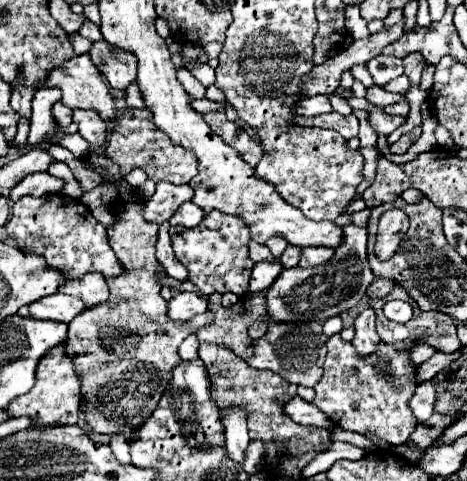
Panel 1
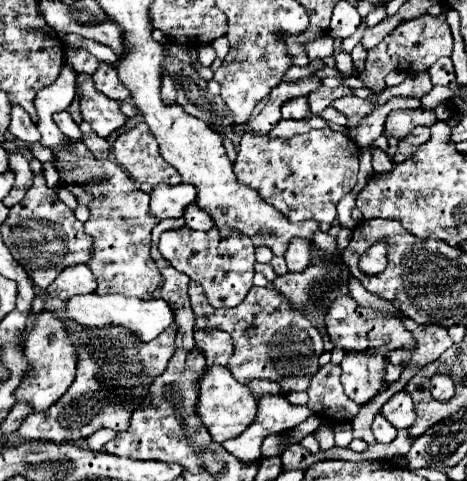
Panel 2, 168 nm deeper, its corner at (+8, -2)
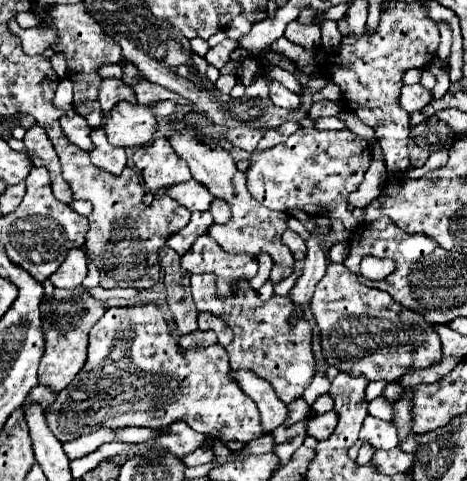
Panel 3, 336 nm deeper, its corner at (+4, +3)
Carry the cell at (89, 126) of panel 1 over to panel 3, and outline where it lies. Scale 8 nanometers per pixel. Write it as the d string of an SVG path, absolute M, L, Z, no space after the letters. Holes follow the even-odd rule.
M98 127L92 131L92 141L94 141L94 151L90 153L92 157L92 163L102 169L102 171L108 171L110 175L120 175L122 169L126 167L128 163L128 157L126 157L126 151L122 147L114 147L108 143L106 135L104 135L104 129Z

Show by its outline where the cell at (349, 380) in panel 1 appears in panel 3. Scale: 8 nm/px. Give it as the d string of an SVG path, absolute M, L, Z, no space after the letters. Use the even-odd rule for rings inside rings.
M368 415L362 423L360 441L370 443L374 449L392 449L398 447L398 433L394 423Z

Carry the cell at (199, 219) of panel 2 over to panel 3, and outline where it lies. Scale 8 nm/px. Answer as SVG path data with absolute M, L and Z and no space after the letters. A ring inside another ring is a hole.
M214 199L214 203L210 205L210 213L214 215L214 223L228 223L230 221L230 207L224 199Z

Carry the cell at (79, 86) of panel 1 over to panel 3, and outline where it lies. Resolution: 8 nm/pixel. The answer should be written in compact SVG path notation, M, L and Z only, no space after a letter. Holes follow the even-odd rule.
M126 101L112 109L112 115L104 123L108 141L116 147L140 147L152 141L158 127L156 117L144 105L130 105Z

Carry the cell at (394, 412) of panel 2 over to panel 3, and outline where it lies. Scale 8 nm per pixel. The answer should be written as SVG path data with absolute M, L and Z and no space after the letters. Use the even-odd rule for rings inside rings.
M376 397L370 401L368 405L368 413L372 417L378 417L378 419L384 419L384 421L390 421L392 419L392 403L388 403L384 397Z

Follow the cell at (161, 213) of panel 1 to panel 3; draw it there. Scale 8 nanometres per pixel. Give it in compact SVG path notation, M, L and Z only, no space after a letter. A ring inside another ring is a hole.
M190 179L188 183L174 185L166 191L172 199L176 199L180 205L184 205L188 211L208 211L210 203L214 201L214 195L198 181Z

